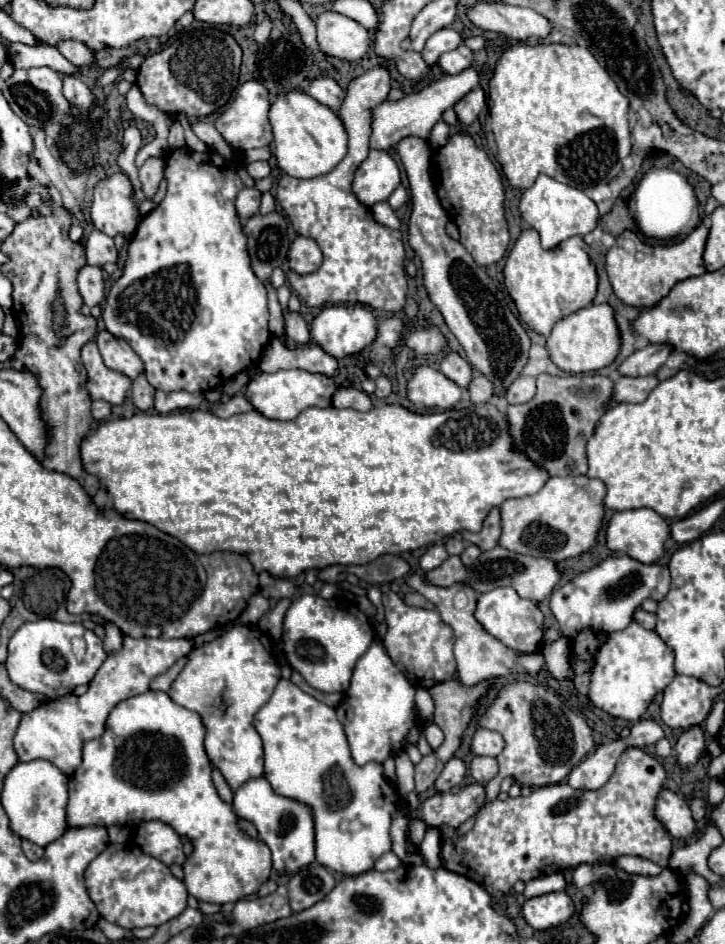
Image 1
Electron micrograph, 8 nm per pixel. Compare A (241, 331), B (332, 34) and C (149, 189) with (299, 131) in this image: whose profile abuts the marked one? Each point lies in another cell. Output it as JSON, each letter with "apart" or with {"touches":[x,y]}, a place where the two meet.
{"A":{"touches":[270,123]},"B":"apart","C":"apart"}

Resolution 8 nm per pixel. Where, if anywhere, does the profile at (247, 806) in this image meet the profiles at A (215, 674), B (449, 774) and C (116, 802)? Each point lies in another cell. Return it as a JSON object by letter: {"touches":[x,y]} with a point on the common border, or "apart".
{"A":{"touches":[247,780]},"B":"apart","C":{"touches":[269,849]}}

